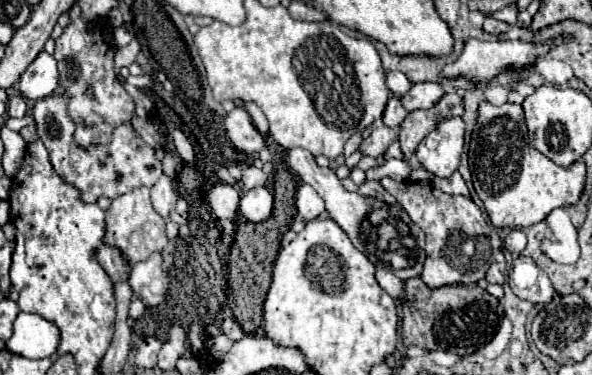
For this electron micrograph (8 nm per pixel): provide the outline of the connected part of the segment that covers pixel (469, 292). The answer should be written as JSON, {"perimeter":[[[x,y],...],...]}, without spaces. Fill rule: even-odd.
{"perimeter":[[[420,276],[408,278],[404,282],[404,298],[400,298],[404,316],[402,316],[402,342],[404,346],[418,346],[424,350],[444,350],[454,354],[472,354],[480,350],[484,344],[488,344],[494,334],[498,332],[498,326],[502,322],[504,310],[500,308],[498,298],[490,296],[486,290],[482,290],[478,284],[456,284],[456,286],[442,286],[442,288],[430,288],[424,284]]]}

